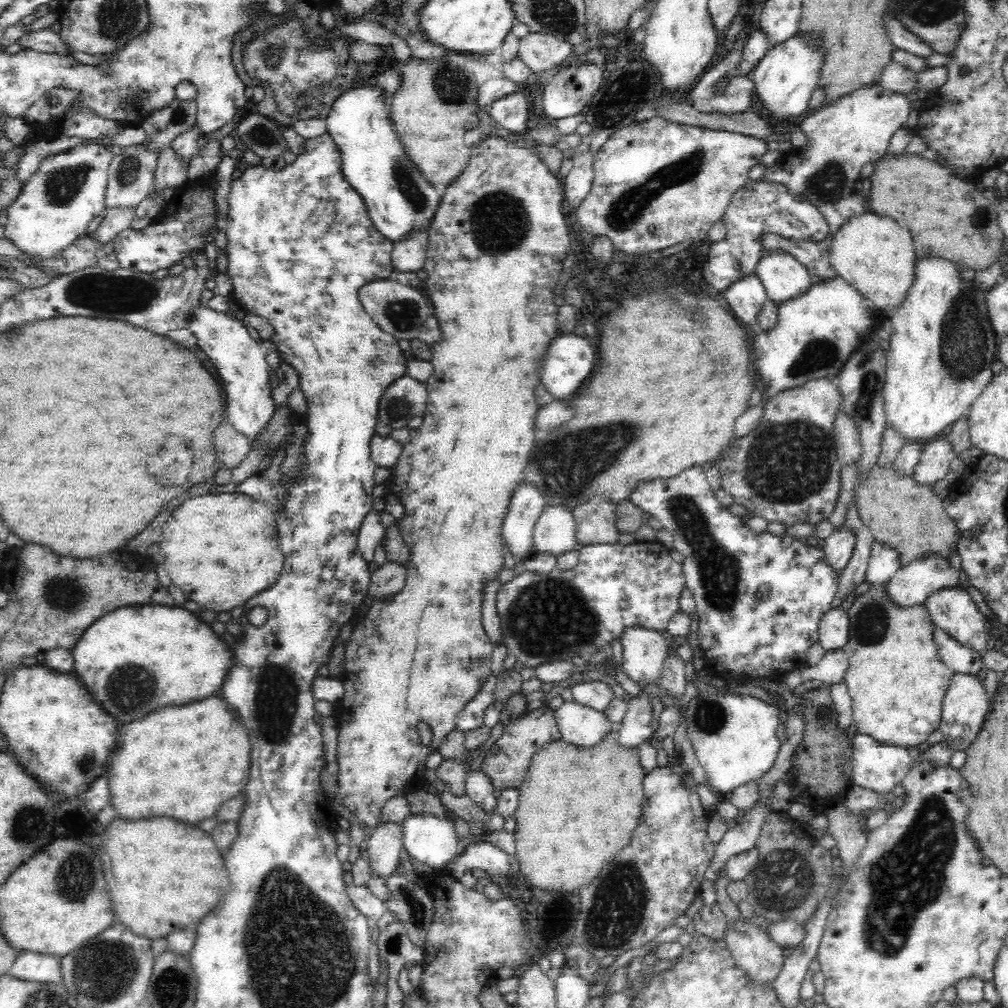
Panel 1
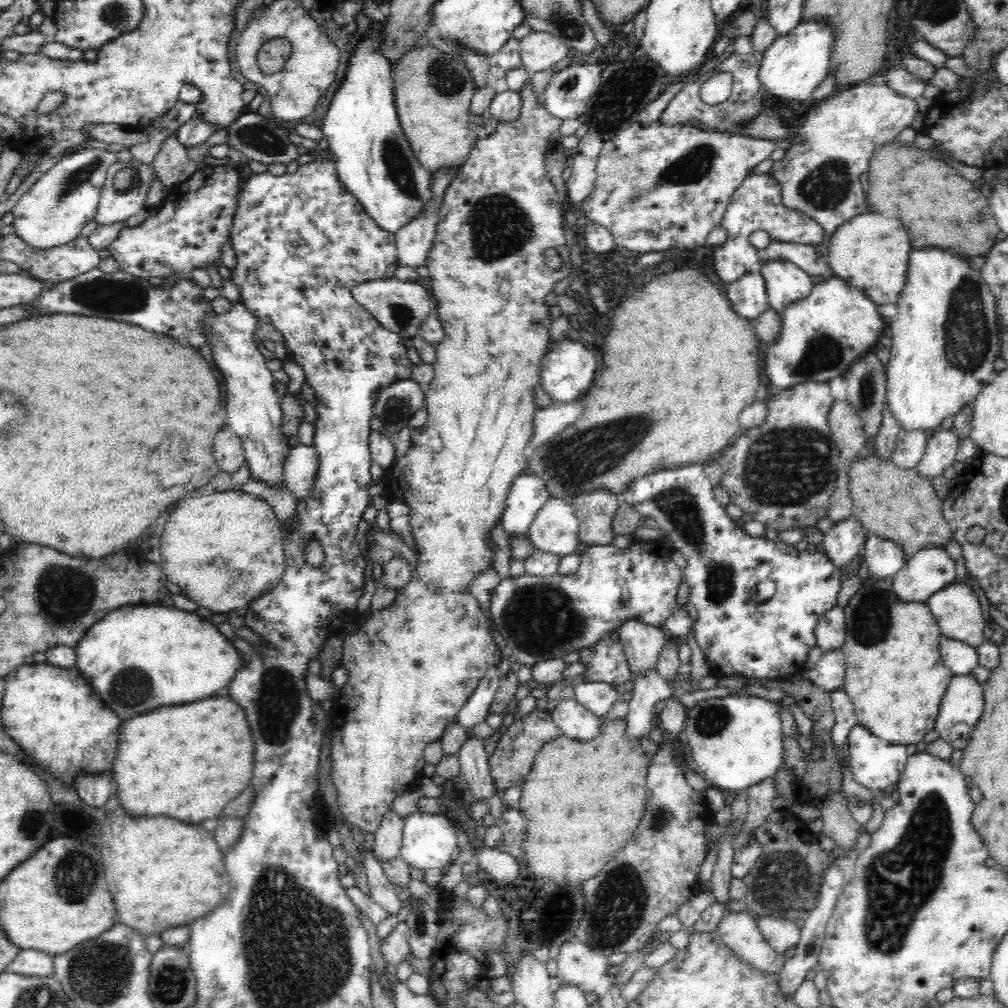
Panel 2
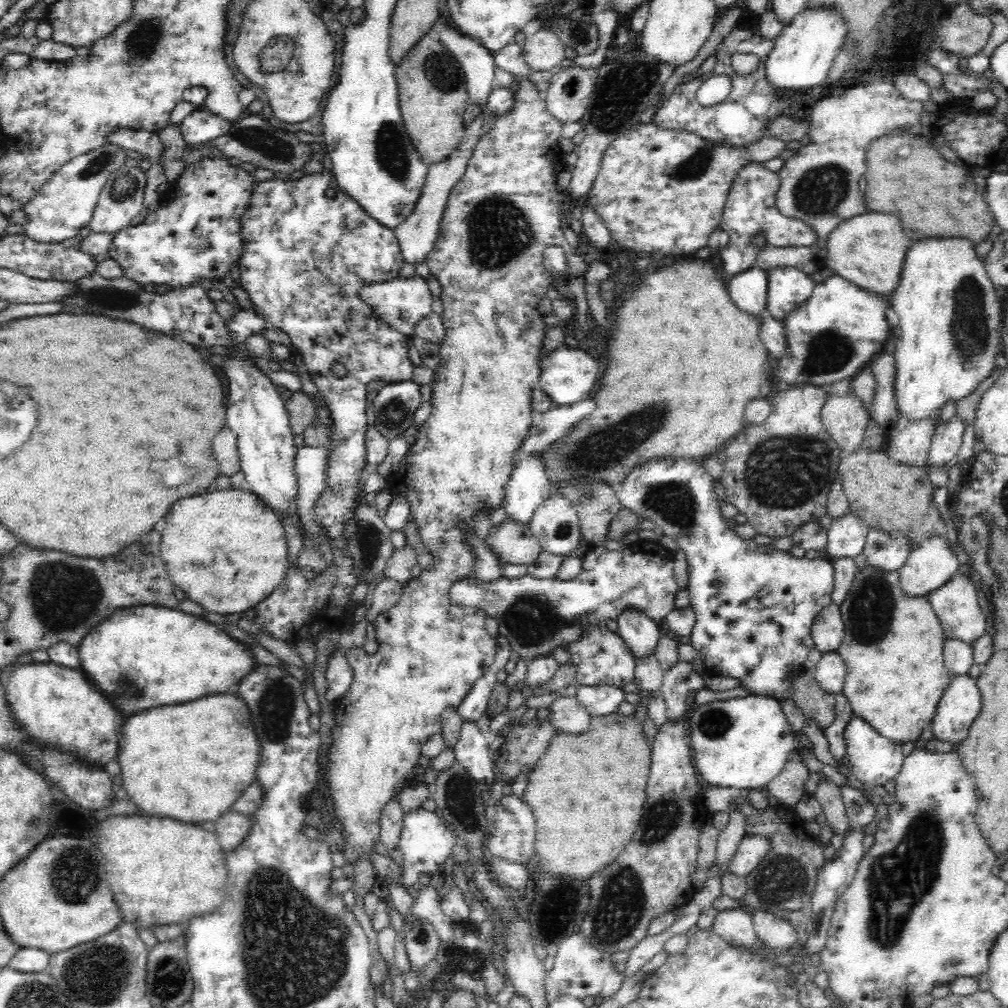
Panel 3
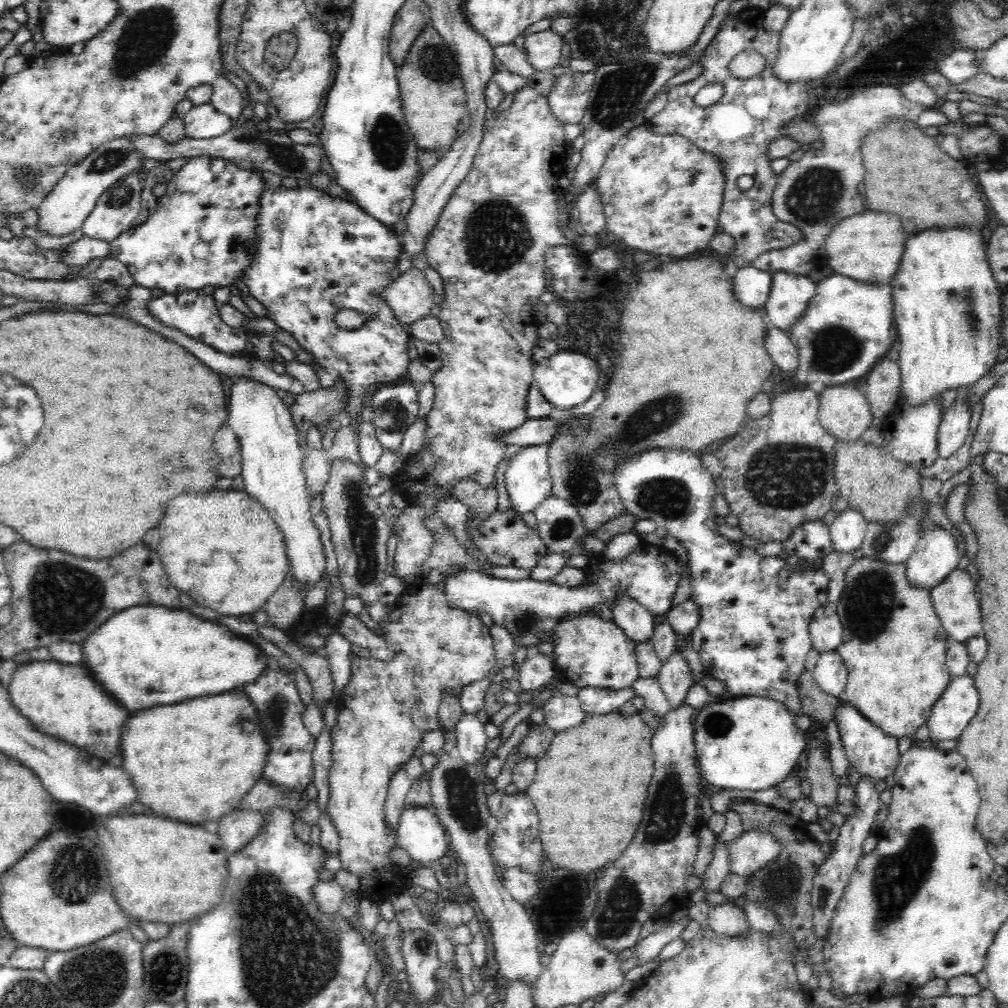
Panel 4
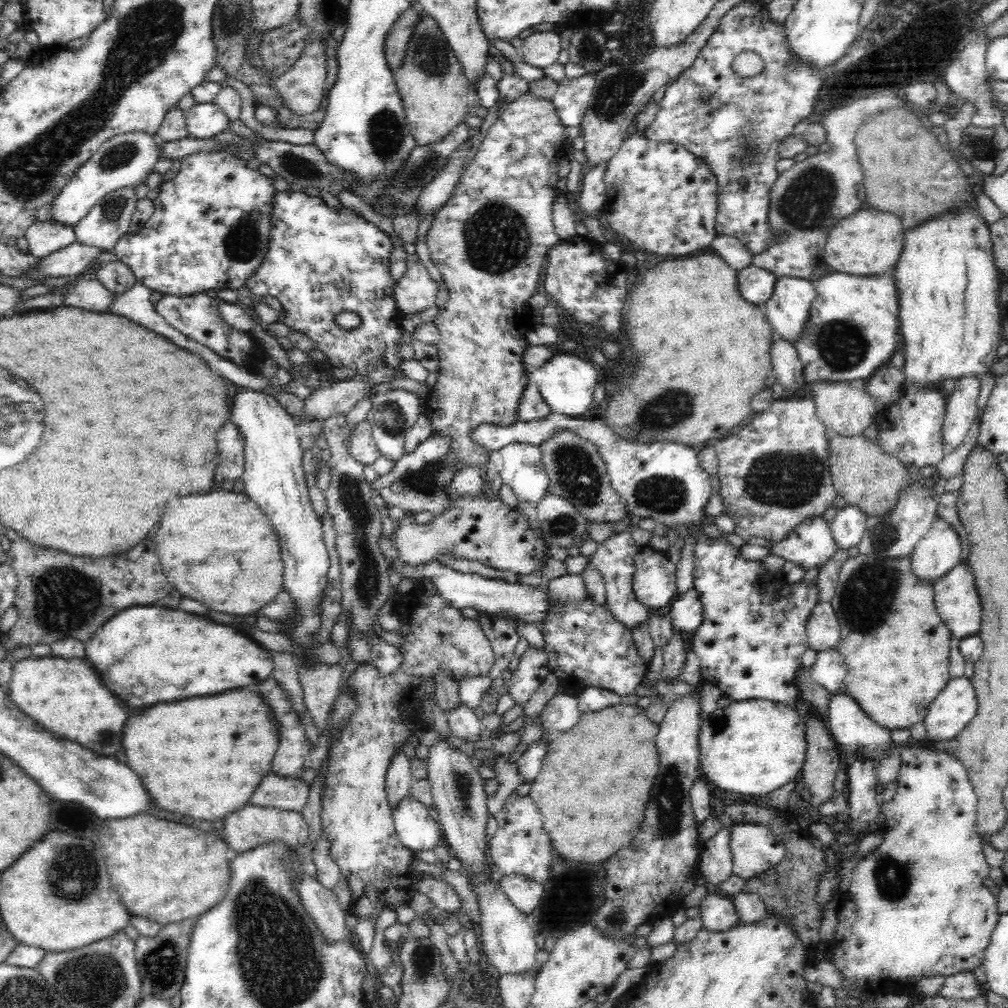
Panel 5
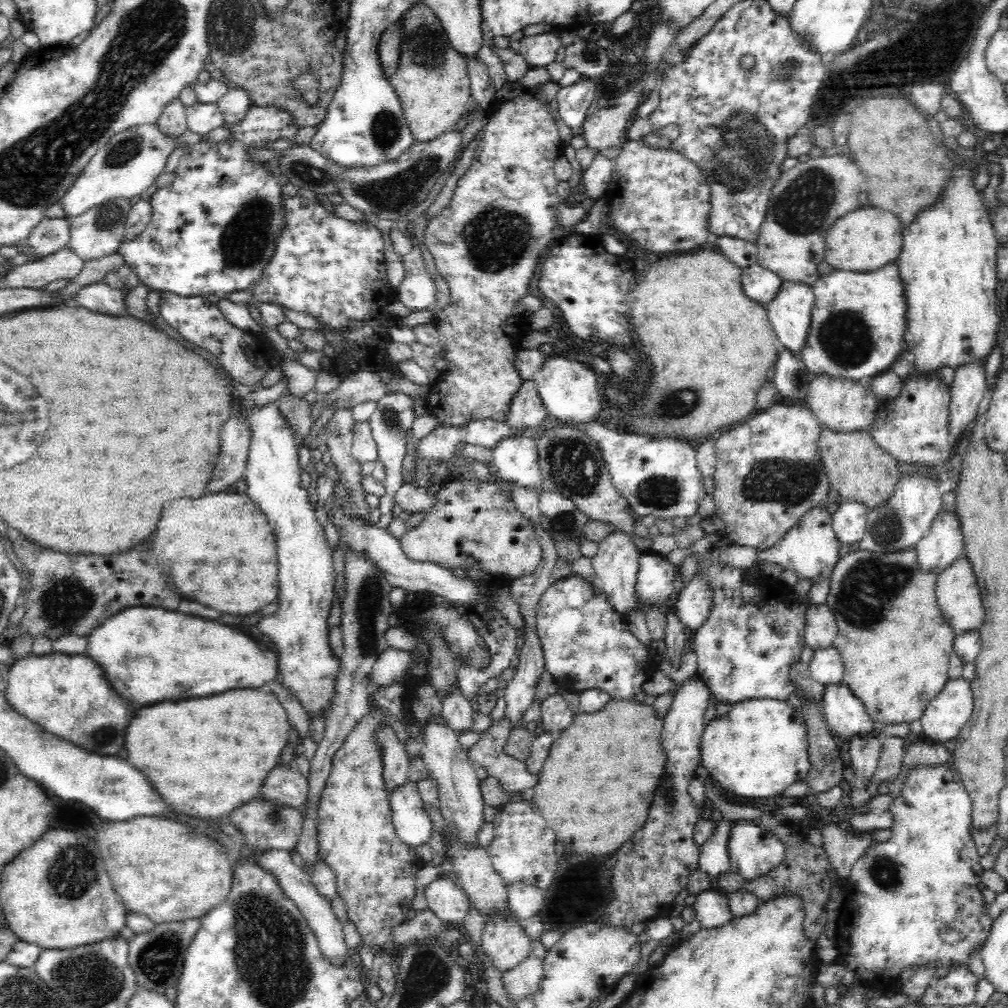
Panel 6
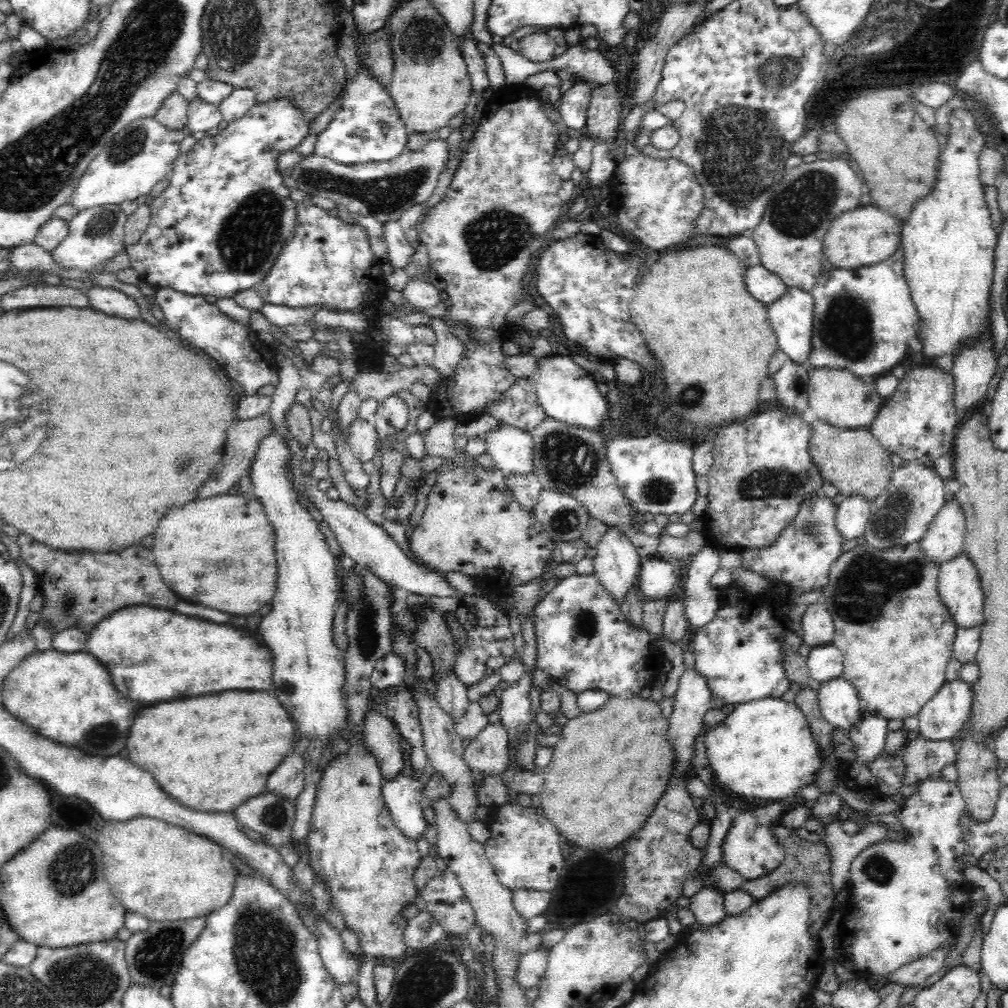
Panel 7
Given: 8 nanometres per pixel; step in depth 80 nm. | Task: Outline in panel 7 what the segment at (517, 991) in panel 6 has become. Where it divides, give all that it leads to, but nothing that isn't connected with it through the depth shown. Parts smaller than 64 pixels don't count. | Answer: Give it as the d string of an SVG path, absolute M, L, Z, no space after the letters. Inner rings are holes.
M541 944L536 949L531 948L522 956L515 975L526 992L533 986L537 986L542 980L547 967L548 954L550 954L550 950Z

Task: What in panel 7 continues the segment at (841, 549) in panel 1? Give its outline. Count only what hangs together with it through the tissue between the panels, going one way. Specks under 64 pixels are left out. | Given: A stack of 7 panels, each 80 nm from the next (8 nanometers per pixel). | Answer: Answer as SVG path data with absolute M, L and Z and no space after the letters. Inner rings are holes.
M852 495L843 498L837 505L836 528L844 539L852 540L865 535L866 524L870 518L870 501L862 495Z

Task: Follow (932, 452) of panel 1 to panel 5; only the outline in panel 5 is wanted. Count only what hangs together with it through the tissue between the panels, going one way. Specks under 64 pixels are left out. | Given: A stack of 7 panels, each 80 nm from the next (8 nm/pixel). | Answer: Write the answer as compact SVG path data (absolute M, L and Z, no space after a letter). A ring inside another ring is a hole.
M965 376L955 382L955 388L946 404L944 430L944 454L958 448L978 419L980 376Z

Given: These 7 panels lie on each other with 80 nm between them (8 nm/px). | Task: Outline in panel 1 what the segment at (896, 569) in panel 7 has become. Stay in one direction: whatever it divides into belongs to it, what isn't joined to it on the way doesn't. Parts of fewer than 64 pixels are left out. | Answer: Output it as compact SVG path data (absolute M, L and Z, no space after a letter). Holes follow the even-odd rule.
M870 584L870 588L861 594L856 595L851 607L847 610L849 616L849 639L844 647L841 648L846 659L848 659L848 668L845 672L843 682L849 690L849 695L853 700L853 722L854 729L859 732L871 736L879 743L888 744L890 746L910 747L918 746L926 741L928 735L934 730L938 730L941 720L941 706L944 695L946 694L950 680L955 672L950 670L942 661L937 651L937 644L934 640L935 624L927 611L925 605L914 605L913 607L902 608L896 603L892 603L885 591L885 584Z

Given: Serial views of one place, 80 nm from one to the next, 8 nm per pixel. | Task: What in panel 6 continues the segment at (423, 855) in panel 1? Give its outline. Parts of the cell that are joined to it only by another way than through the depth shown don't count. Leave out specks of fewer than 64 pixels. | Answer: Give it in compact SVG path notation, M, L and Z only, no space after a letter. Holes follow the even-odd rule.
M404 782L389 792L391 823L398 838L407 846L420 846L430 840L432 822L424 808L416 782Z

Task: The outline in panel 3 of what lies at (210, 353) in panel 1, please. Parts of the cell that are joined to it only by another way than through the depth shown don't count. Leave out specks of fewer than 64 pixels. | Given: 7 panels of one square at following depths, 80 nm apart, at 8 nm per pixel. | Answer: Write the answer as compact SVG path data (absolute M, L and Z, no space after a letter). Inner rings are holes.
M240 309L235 311L235 315L227 321L227 332L232 332L236 346L234 346L234 354L226 356L226 376L228 376L228 406L226 406L226 422L228 428L237 438L237 449L239 452L239 460L241 463L241 471L244 473L244 480L250 485L251 492L271 509L274 515L280 519L282 526L284 521L290 517L298 515L298 477L294 471L296 464L296 453L298 448L294 442L294 431L290 427L290 416L288 415L284 400L278 395L276 385L254 366L250 360L250 354L246 350L242 350L244 342L248 336L252 334L262 334L269 327L268 322L254 311L249 309Z

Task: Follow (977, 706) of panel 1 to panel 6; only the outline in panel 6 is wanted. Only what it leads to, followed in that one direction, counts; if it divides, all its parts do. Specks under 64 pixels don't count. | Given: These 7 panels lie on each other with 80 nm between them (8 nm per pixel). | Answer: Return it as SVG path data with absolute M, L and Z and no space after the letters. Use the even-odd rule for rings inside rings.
M962 677L946 682L922 712L921 737L945 742L959 735L972 715L971 684Z

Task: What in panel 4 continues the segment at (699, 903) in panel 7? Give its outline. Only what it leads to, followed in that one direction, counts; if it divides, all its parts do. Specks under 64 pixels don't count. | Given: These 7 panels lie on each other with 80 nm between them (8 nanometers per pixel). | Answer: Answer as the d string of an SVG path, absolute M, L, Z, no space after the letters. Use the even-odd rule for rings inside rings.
M731 900L726 904L710 906L708 917L706 927L719 935L739 936L746 933L749 928L745 913Z

